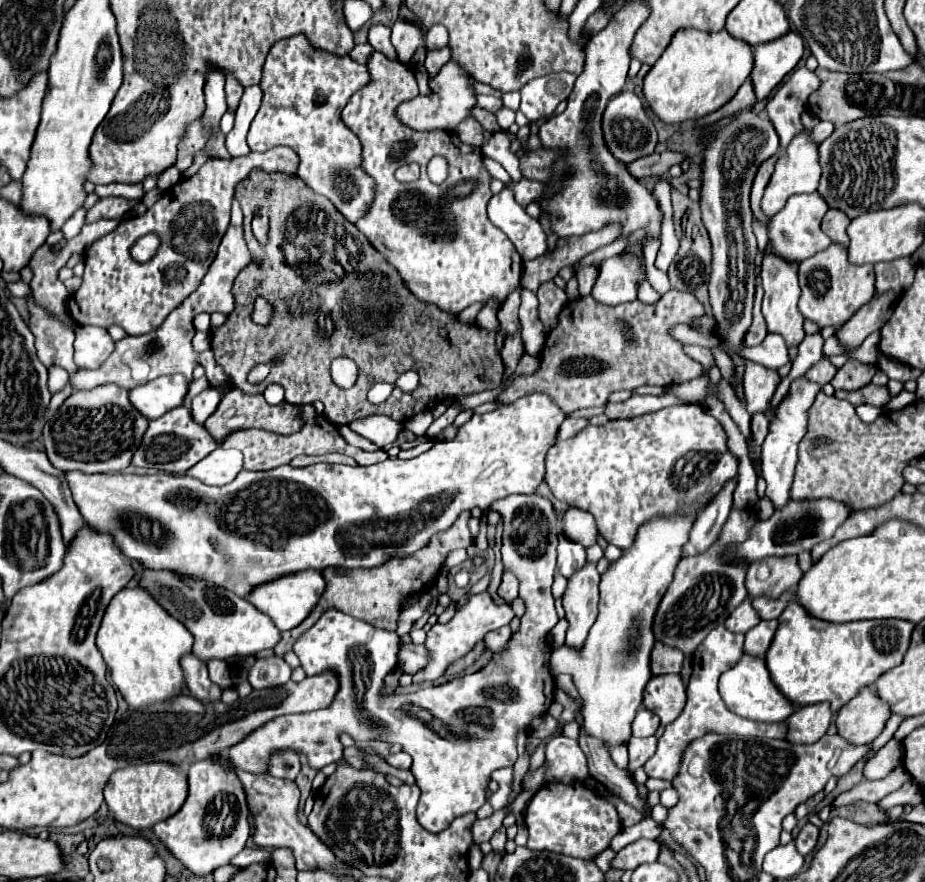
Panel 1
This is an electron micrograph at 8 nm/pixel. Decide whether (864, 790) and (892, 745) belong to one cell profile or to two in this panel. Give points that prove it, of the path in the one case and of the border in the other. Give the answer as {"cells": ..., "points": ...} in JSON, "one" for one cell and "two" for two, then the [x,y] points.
{"cells":"two","points":[[864,779],[870,781],[882,780],[883,778],[889,777],[889,774],[892,774],[893,770],[898,769],[898,767],[902,765]]}

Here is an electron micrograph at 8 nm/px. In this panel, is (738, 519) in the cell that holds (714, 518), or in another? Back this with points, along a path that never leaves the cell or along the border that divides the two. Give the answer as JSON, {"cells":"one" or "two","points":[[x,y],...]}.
{"cells":"two","points":[[682,559],[697,557],[699,554],[709,551],[718,543],[732,508]]}

